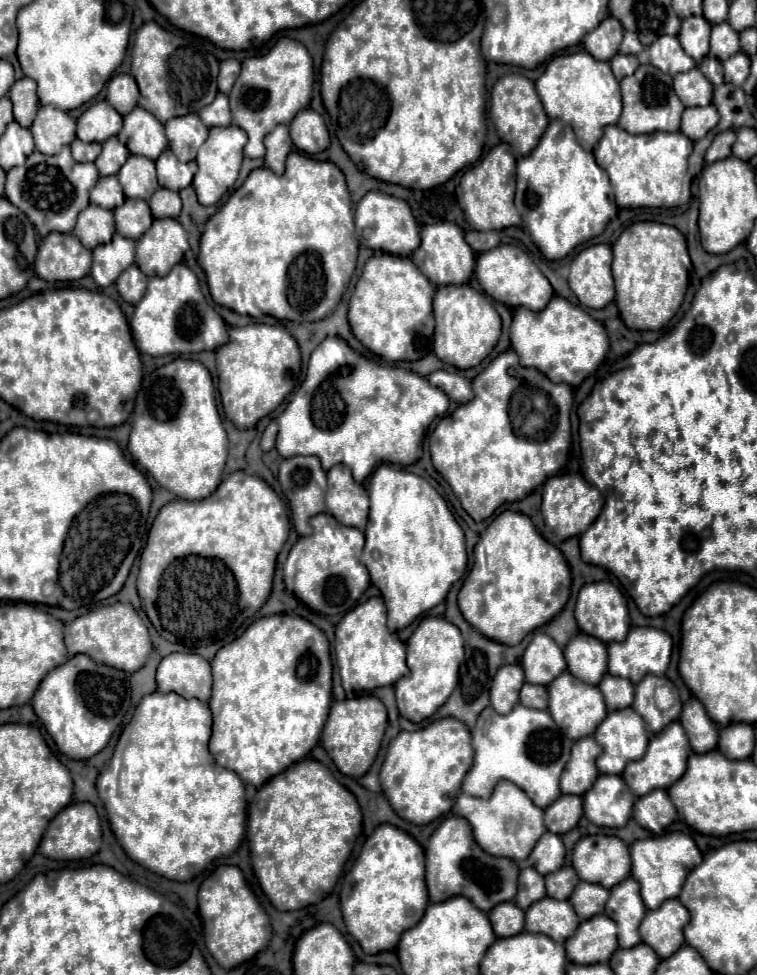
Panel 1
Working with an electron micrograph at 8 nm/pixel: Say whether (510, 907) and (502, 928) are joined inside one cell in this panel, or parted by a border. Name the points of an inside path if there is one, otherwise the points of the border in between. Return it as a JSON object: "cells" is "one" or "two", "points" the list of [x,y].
{"cells":"one","points":[[499,914]]}

